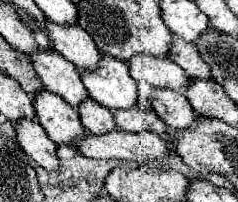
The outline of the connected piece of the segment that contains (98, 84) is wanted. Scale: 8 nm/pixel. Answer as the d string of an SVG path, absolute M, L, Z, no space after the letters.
M100 53L98 67L94 71L82 71L80 77L88 95L108 109L130 109L140 101L140 91L128 65L112 55Z

